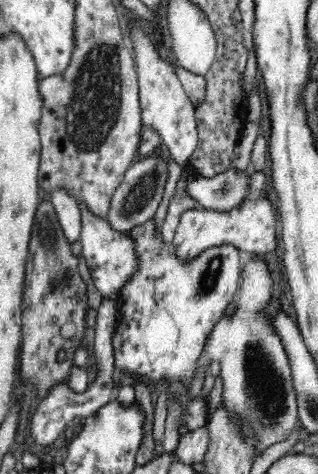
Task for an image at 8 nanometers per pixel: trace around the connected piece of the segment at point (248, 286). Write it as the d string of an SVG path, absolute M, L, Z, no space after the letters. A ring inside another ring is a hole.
M253 254L242 267L240 289L234 306L230 314L213 327L205 353L203 357L199 357L201 361L197 363L197 377L189 391L190 397L199 399L205 369L212 361L219 361L223 396L227 406L239 416L245 416L251 430L259 432L255 443L257 457L263 455L271 445L288 439L300 420L289 356L267 311L275 293L274 279L266 259L261 256L263 255Z

